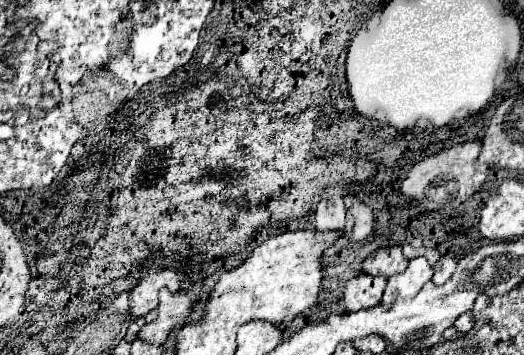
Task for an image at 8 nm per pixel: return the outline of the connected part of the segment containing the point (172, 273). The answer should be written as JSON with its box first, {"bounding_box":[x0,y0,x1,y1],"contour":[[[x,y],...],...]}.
{"bounding_box":[130,267,180,317],"contour":[[[172,267],[152,269],[140,281],[140,285],[136,285],[132,289],[132,309],[130,309],[130,313],[134,317],[140,317],[140,315],[146,315],[152,309],[156,309],[156,305],[158,305],[158,291],[162,287],[170,287],[172,291],[180,289],[180,277],[178,277],[176,269],[172,269]]]}

